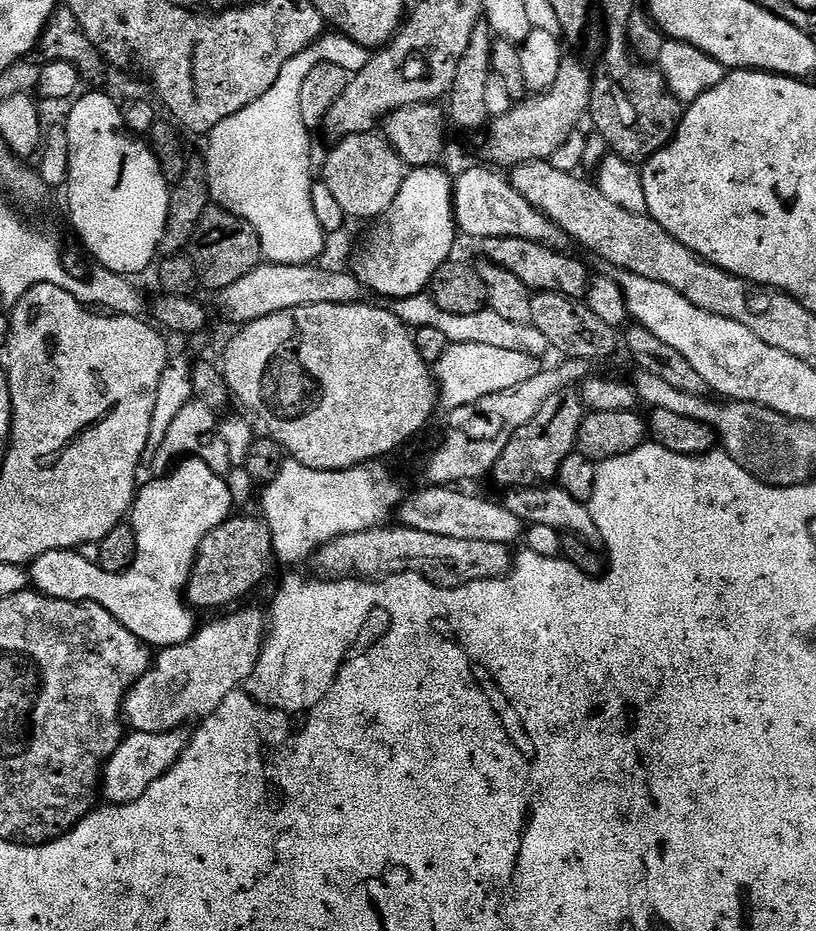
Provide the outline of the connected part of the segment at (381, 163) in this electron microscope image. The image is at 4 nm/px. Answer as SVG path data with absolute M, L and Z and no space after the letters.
M363 132L357 136L343 137L324 160L322 180L342 206L345 217L356 220L375 221L383 216L398 198L406 175L406 165L383 135Z

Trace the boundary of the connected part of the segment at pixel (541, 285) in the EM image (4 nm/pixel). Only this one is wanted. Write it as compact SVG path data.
M495 236L483 241L483 259L494 266L502 266L502 270L510 270L521 282L532 289L533 293L553 292L563 296L580 298L590 287L590 271L580 260L567 256L567 251L547 248L545 244L530 242L526 238L510 238L509 236Z

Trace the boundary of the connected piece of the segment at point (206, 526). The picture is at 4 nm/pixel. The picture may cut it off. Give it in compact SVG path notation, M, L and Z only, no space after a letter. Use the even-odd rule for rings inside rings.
M184 458L175 465L169 476L160 476L137 491L130 513L132 529L138 538L136 560L125 572L103 572L95 559L79 556L79 551L63 548L50 550L42 554L30 565L30 584L37 592L59 600L89 600L114 614L130 634L134 634L142 643L156 650L173 648L184 644L198 631L197 613L190 607L186 593L188 580L192 576L192 567L200 549L200 543L206 534L222 526L233 515L232 492L228 489L225 477L210 470L206 462L195 458Z

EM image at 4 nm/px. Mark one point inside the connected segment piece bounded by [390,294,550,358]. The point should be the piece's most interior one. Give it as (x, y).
(485, 328)

